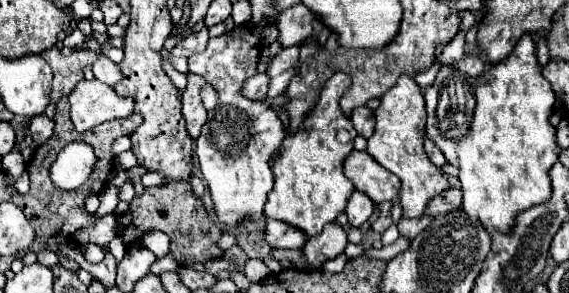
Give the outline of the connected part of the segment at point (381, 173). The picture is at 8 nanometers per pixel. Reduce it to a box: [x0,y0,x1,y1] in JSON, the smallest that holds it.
[343,149,401,205]

